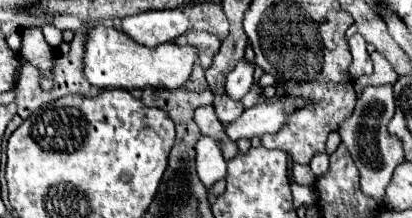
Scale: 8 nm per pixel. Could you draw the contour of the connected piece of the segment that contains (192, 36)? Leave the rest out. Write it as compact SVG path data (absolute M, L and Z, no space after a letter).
M193 28L187 30L183 36L177 36L173 42L175 44L191 44L191 46L197 46L201 50L201 66L203 68L205 68L205 50L207 50L207 66L209 66L211 60L213 60L213 56L219 50L219 44L221 44L213 34L199 32L199 30L193 30Z

